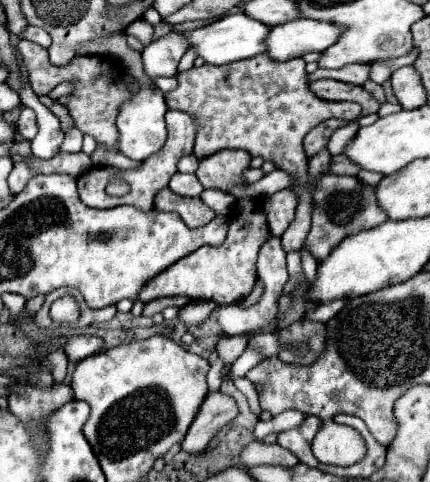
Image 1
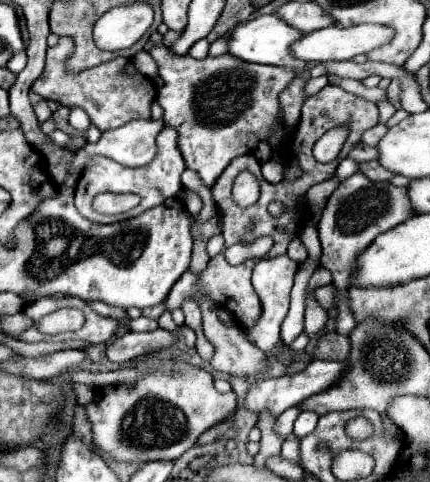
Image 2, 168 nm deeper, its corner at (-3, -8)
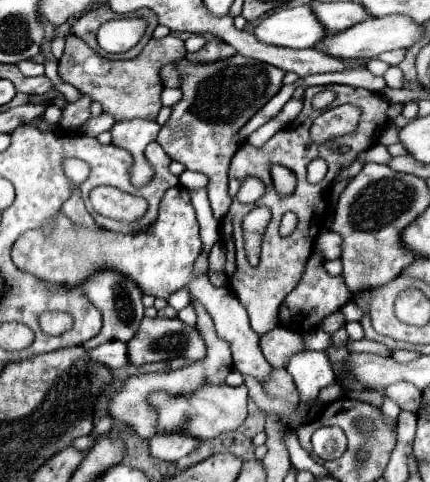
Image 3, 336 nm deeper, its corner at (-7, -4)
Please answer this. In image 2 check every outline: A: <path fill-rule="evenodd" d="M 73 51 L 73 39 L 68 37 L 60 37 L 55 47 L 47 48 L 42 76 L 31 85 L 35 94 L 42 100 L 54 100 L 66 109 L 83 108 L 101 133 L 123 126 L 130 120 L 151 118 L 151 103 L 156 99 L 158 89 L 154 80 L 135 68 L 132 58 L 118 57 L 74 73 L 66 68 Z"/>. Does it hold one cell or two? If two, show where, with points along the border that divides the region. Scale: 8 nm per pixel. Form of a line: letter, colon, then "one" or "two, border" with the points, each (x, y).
A: one

